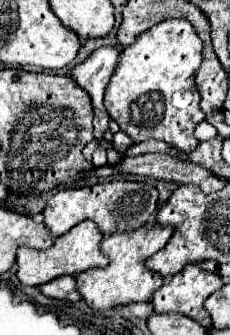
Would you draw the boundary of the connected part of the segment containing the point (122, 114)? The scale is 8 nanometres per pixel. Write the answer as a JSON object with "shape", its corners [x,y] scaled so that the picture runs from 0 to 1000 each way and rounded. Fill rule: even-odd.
{"shape":[[[713,60],[522,155],[504,209],[452,275],[452,316],[487,358],[583,418],[704,418],[817,460],[870,430],[843,382],[887,358],[843,227],[878,185],[878,119],[817,60]]]}

